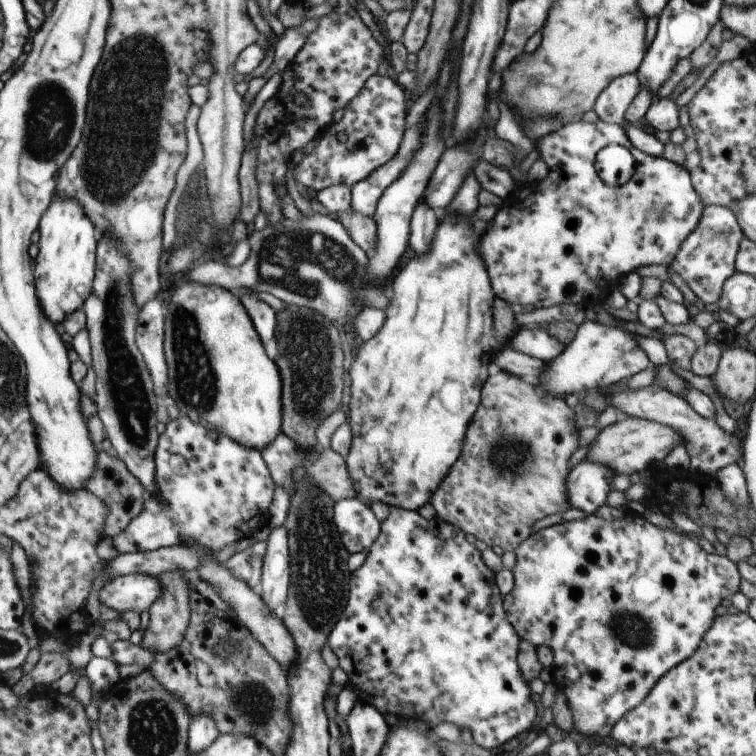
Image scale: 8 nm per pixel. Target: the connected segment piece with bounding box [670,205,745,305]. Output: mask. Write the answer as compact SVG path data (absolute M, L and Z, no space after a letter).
M720 205L705 206L698 226L681 244L670 270L690 286L695 298L702 300L704 305L717 302L724 282L736 272L735 258L744 237L736 215L729 208Z

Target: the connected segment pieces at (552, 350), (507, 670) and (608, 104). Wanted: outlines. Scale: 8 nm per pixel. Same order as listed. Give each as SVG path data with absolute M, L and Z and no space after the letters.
M518 326L507 346L512 350L547 362L561 356L565 348L560 340L552 338L541 326L532 329Z
M391 506L390 514L382 522L380 534L369 548L364 563L351 573L347 608L329 634L328 644L338 657L339 667L344 668L344 644L346 644L346 658L350 658L352 668L358 674L358 678L360 678L360 670L362 670L362 680L348 679L348 684L352 686L355 695L362 702L374 705L374 708L377 708L380 714L384 714L384 716L388 714L395 714L397 717L420 716L431 727L448 722L456 725L459 730L468 729L474 742L480 748L486 750L498 748L498 746L502 746L502 744L518 736L518 734L531 729L538 710L536 710L536 704L530 697L533 693L531 686L529 682L524 680L522 671L518 666L517 654L519 653L521 638L519 634L516 634L514 626L508 622L503 607L503 596L500 595L495 576L496 573L482 560L481 550L468 542L463 529L440 519L424 519L418 511L402 510Z
M637 73L625 74L614 78L598 95L594 112L600 120L612 124L626 124L625 114L628 106L641 89Z

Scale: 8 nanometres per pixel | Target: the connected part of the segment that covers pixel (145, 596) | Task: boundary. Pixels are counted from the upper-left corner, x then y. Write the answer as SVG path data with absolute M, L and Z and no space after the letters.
M129 574L114 577L99 590L99 600L104 609L142 614L149 610L162 594L162 584L157 577Z

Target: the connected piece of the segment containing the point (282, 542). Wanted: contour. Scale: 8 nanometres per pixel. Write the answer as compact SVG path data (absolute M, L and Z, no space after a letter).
M281 525L271 529L261 570L259 593L264 604L276 612L287 601L290 588L288 530Z

